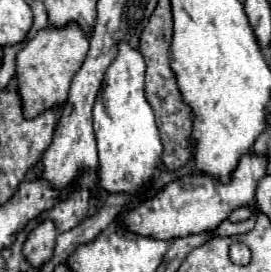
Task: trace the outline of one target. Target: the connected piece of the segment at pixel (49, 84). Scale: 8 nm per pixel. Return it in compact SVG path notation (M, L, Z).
M67 23L65 27L45 27L41 29L17 55L17 89L23 99L23 109L35 115L33 103L41 101L43 107L53 107L63 103L69 93L73 75L83 65L89 51L89 37L77 23Z

